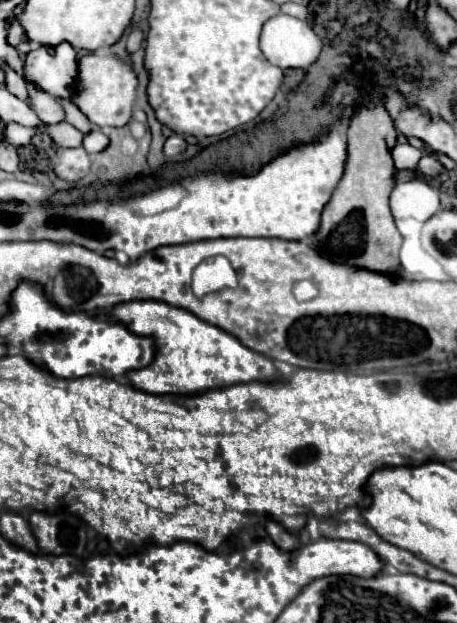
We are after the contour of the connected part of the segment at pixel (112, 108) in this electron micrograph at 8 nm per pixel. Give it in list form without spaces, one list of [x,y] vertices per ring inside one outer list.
[[[89,53],[79,59],[79,93],[73,101],[79,109],[97,125],[97,127],[123,127],[129,123],[135,95],[137,95],[137,73],[133,71],[131,61],[121,59],[117,55],[95,55]]]

